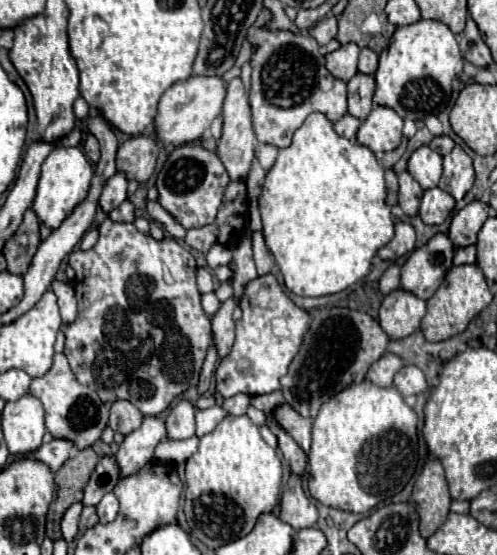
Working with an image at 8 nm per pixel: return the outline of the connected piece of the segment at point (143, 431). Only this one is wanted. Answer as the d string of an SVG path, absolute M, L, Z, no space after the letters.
M143 417L143 423L133 433L125 435L115 459L121 469L121 477L127 477L153 459L155 447L167 437L165 421L159 417Z

